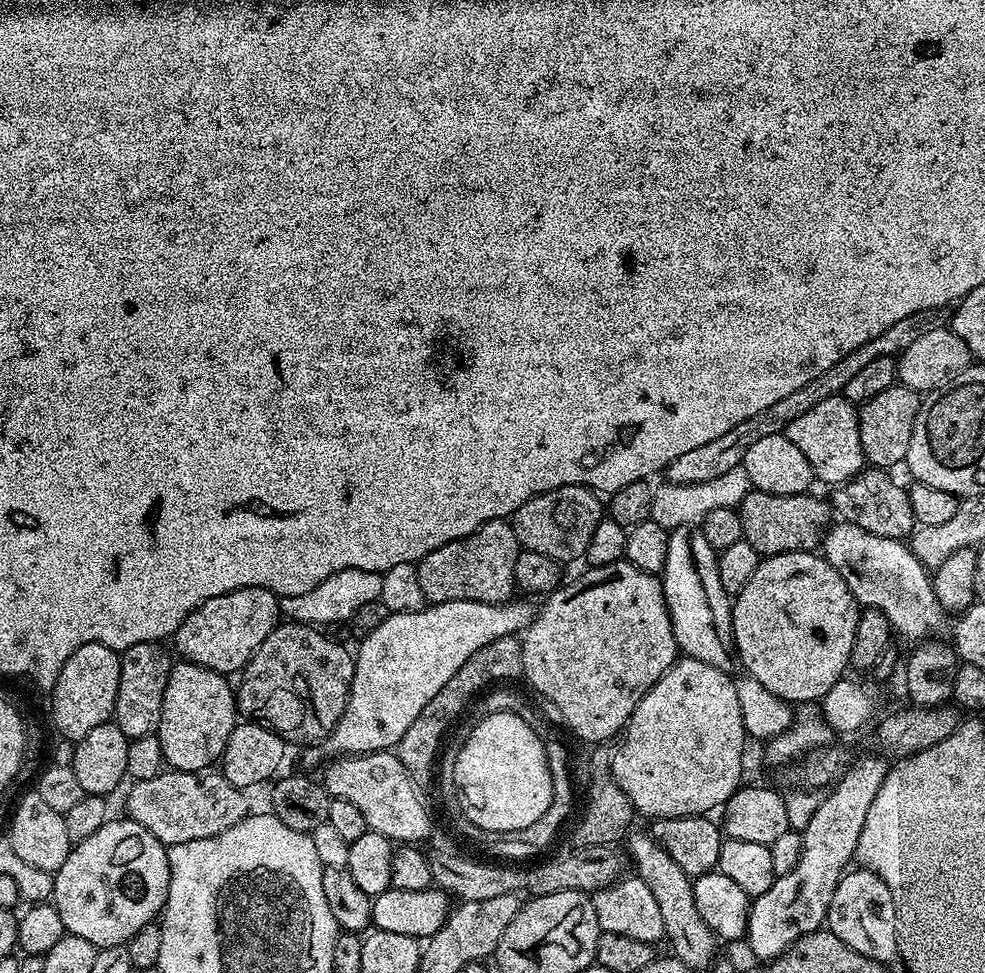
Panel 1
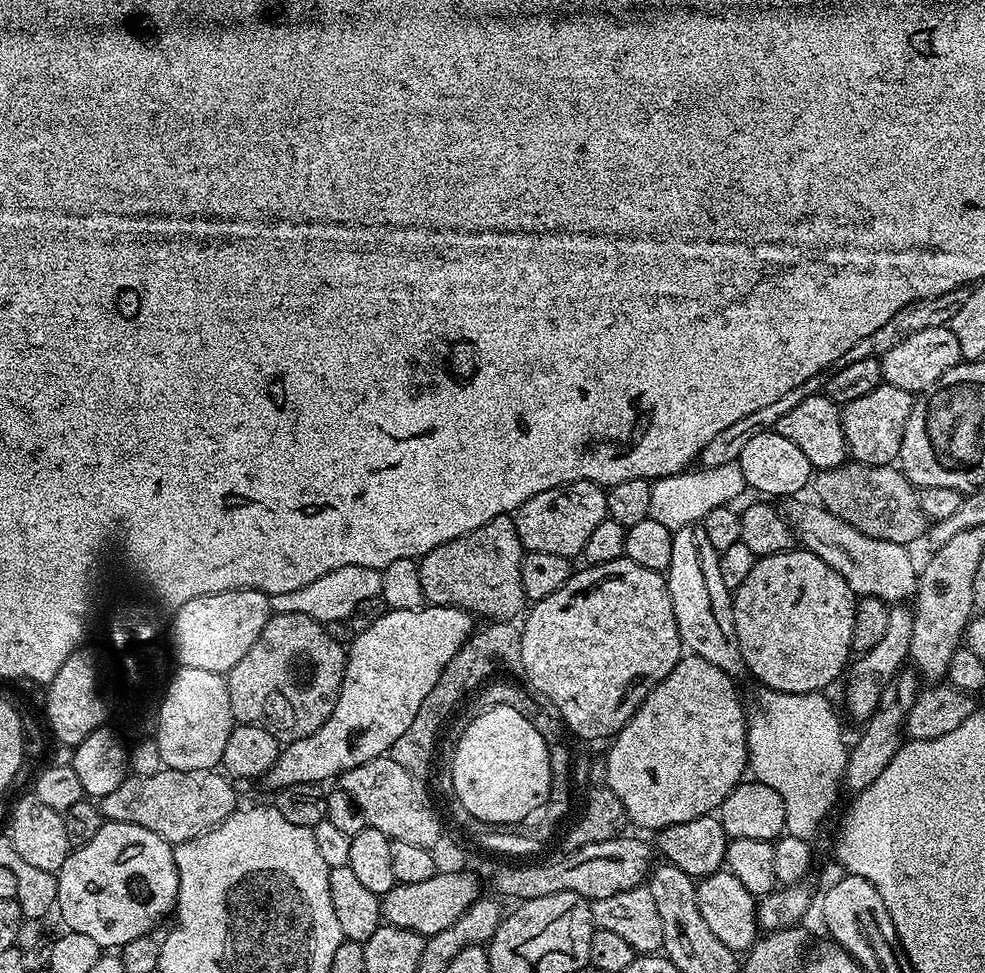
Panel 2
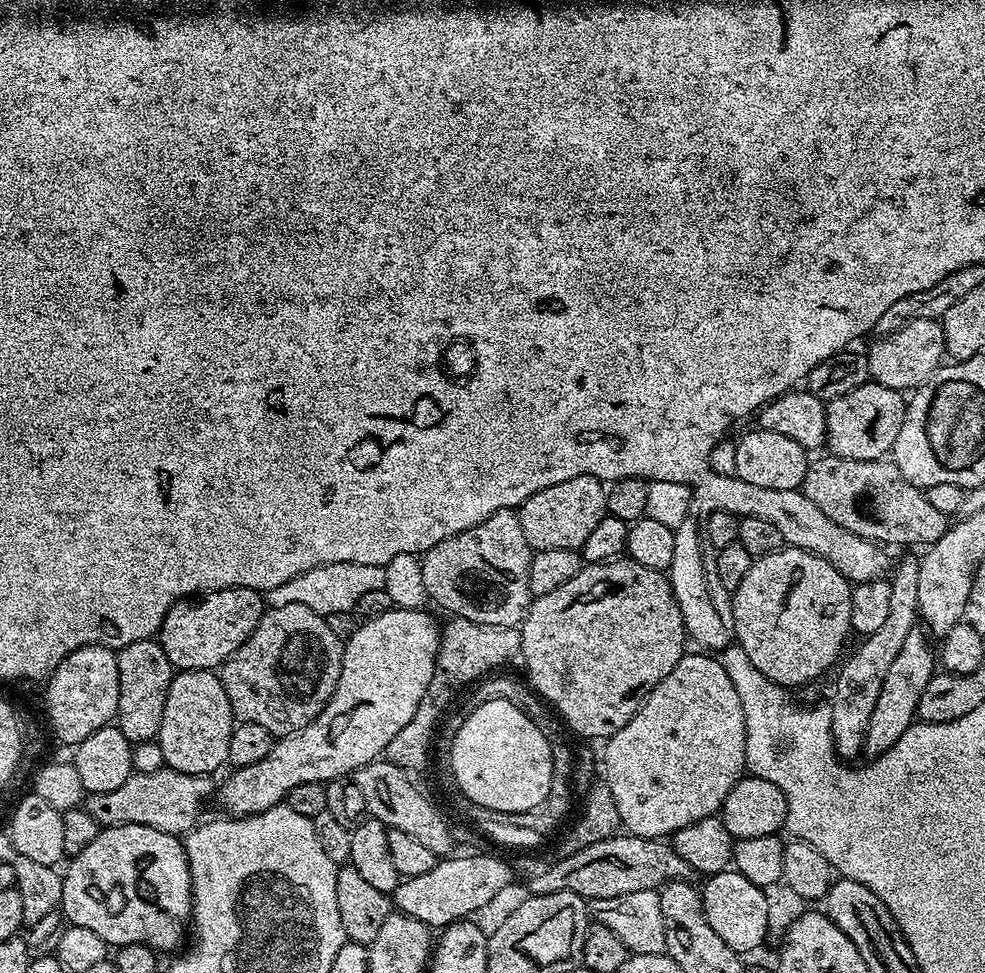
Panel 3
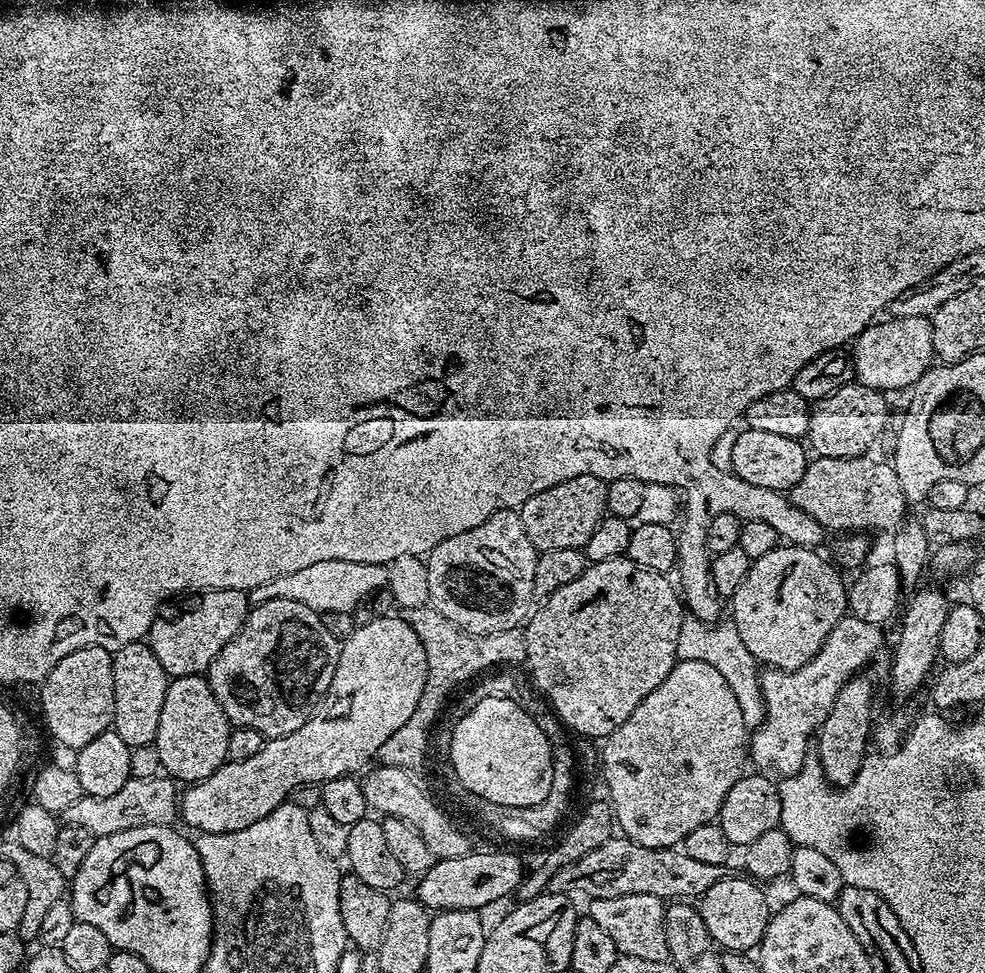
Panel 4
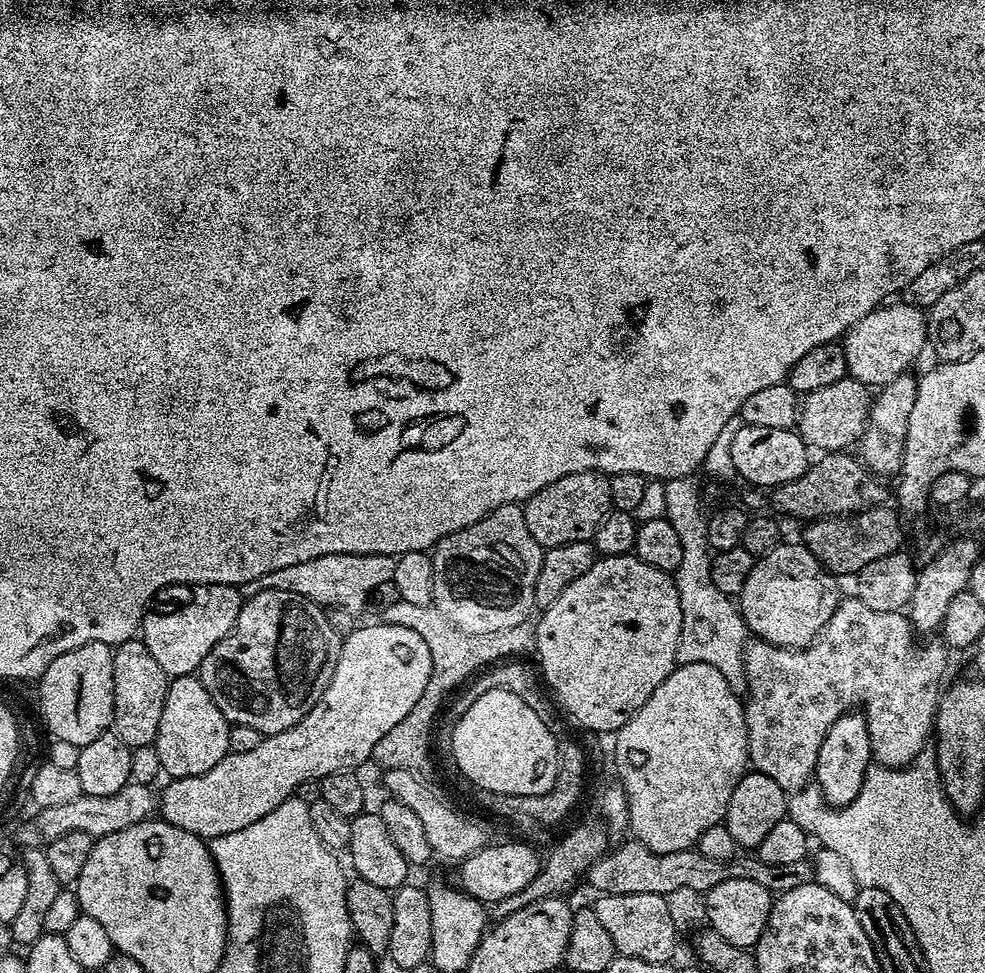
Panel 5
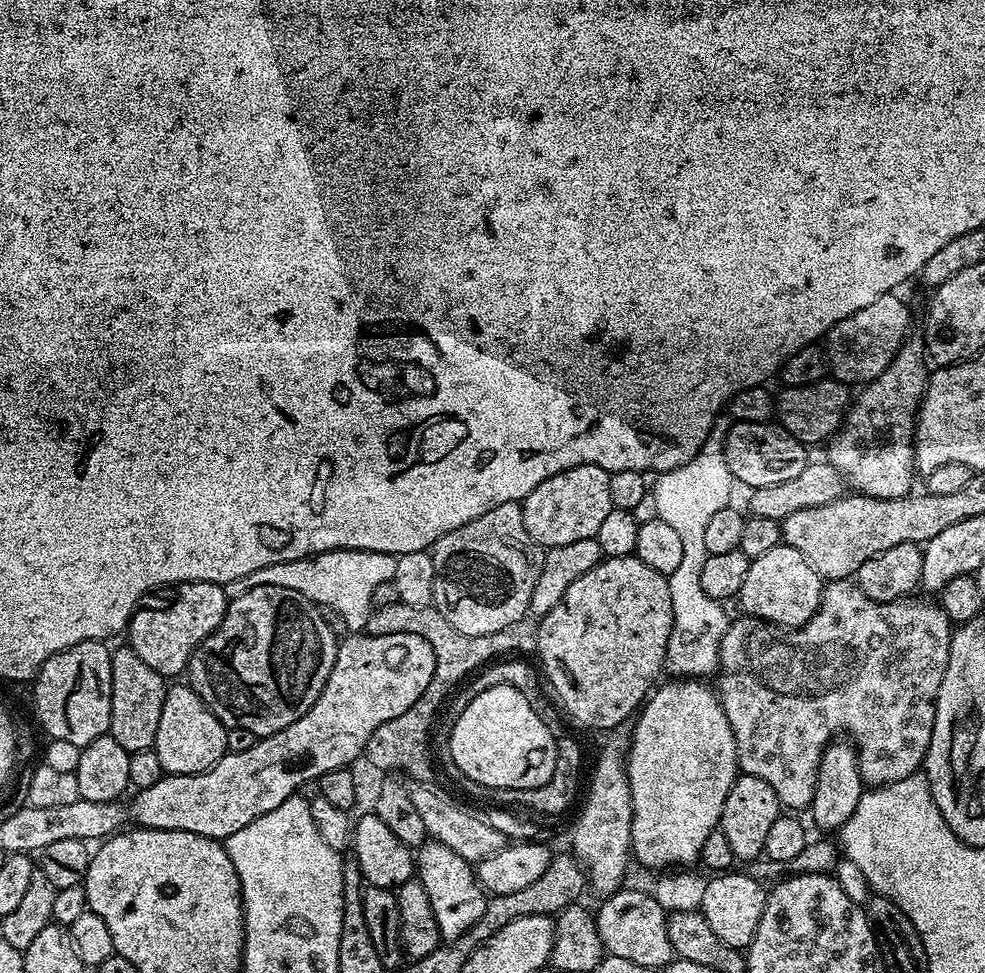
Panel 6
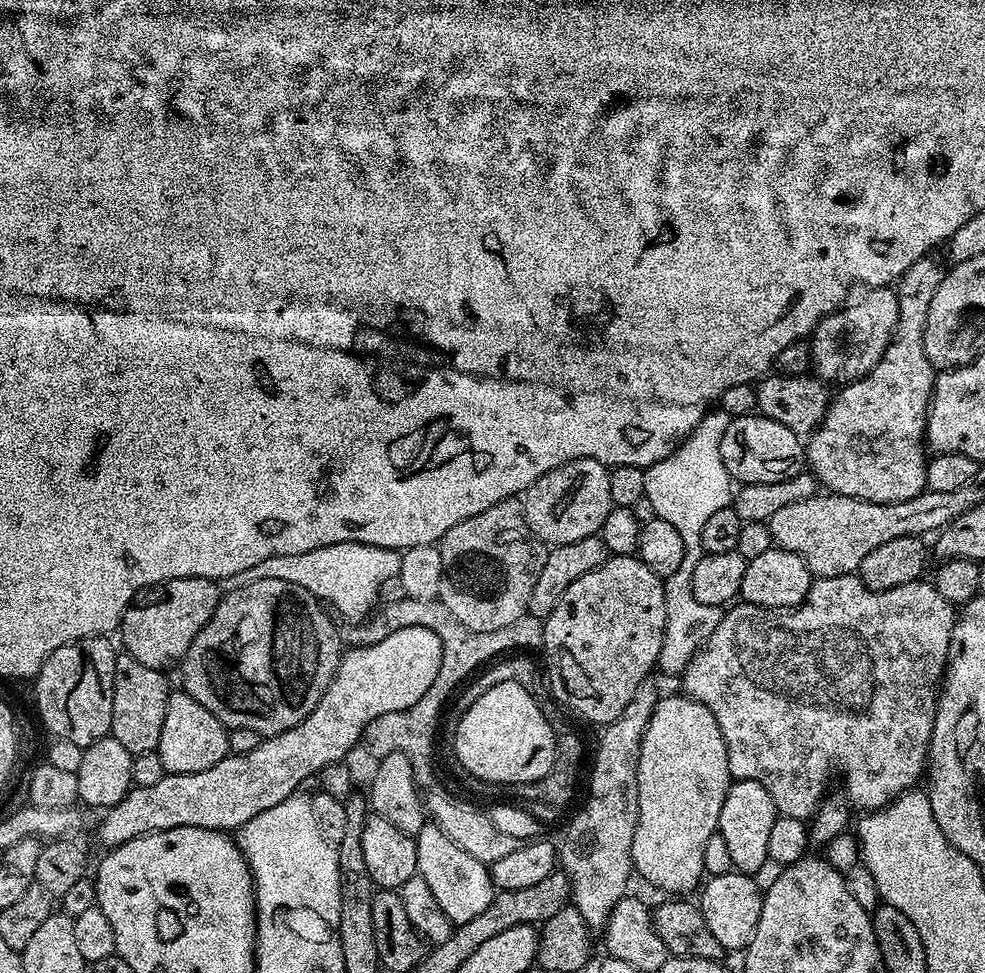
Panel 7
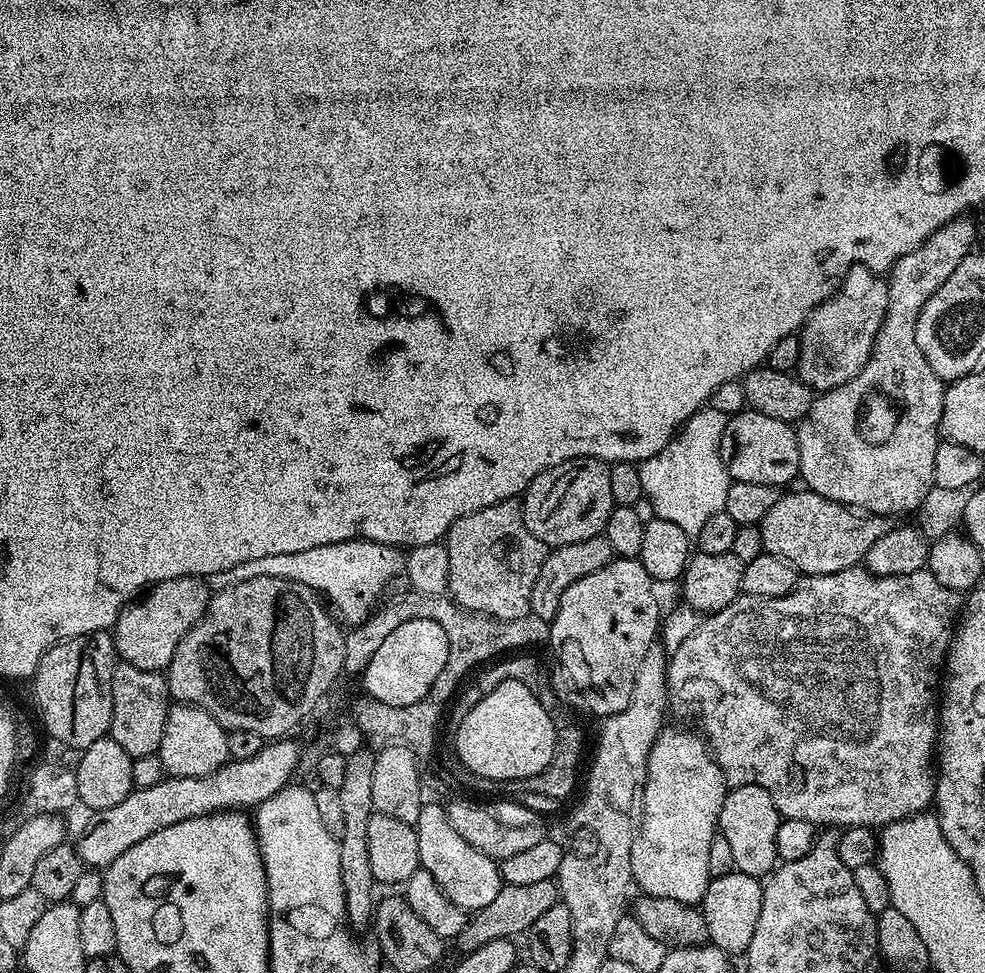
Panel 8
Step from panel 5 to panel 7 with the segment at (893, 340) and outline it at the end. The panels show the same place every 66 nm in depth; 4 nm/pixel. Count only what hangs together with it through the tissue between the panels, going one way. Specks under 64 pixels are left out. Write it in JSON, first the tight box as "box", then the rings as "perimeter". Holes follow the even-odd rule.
{"box":[810,287,900,386],"perimeter":[[[891,287],[873,288],[863,294],[865,296],[857,304],[849,302],[837,312],[831,312],[824,317],[810,337],[810,347],[812,349],[811,371],[829,385],[843,386],[851,384],[853,380],[861,380],[872,372],[874,366],[883,358],[884,352],[888,349],[888,343],[896,335],[896,327],[900,325],[898,295]]]}

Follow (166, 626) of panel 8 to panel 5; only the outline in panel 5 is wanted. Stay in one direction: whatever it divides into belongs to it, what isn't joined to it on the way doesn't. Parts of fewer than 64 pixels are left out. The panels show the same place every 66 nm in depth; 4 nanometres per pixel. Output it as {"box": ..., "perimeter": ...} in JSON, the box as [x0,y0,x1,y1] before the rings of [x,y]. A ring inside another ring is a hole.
{"box":[139,584,242,678],"perimeter":[[[201,584],[193,587],[192,601],[177,612],[149,611],[140,623],[139,635],[146,650],[170,678],[191,676],[199,669],[202,658],[212,647],[226,638],[236,625],[242,603],[241,589],[230,584]]]}

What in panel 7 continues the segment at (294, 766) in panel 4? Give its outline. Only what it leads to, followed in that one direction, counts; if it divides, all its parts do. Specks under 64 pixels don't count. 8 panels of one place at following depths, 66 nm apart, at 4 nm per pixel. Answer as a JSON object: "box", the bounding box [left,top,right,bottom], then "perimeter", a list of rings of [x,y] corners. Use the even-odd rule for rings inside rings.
{"box":[100,626,444,849],"perimeter":[[[410,626],[402,630],[394,630],[382,642],[371,644],[365,648],[352,646],[341,655],[340,664],[336,667],[336,677],[330,682],[328,689],[322,694],[318,706],[298,726],[277,736],[261,739],[258,750],[250,750],[250,754],[225,756],[222,762],[210,766],[210,770],[202,770],[194,774],[166,774],[162,782],[155,786],[142,786],[128,791],[128,797],[118,802],[103,813],[104,821],[100,824],[100,840],[105,849],[117,848],[119,844],[130,842],[139,836],[151,832],[170,830],[178,826],[198,826],[215,832],[231,833],[238,830],[254,814],[262,814],[262,810],[270,810],[270,806],[278,806],[287,796],[293,795],[303,780],[315,777],[323,768],[331,764],[339,764],[352,747],[361,743],[366,726],[374,722],[382,714],[390,714],[398,710],[406,710],[414,706],[430,690],[430,686],[438,678],[444,647],[434,634],[434,630],[420,626]]]}

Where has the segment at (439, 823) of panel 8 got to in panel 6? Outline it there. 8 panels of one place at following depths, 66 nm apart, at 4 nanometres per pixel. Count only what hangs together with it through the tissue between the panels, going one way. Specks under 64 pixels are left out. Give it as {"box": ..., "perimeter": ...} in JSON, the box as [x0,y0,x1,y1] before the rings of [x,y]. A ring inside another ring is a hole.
{"box":[414,838,489,941],"perimeter":[[[431,838],[425,840],[420,848],[415,849],[414,872],[430,898],[441,941],[456,940],[466,934],[466,930],[470,930],[470,926],[474,926],[478,918],[482,918],[489,897],[476,879],[475,867],[469,864],[466,858],[454,854],[450,846],[442,846],[442,842]]]}

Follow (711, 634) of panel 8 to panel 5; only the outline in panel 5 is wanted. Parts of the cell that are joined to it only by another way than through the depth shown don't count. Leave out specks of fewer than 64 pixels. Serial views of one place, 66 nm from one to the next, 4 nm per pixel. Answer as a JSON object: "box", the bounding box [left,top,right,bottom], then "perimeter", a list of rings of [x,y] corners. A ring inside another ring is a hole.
{"box":[743,598,949,794],"perimeter":[[[844,598],[838,607],[830,614],[826,626],[816,635],[816,639],[804,648],[778,648],[775,644],[763,642],[752,642],[744,650],[744,678],[746,681],[746,699],[743,701],[744,722],[748,731],[748,759],[751,767],[755,771],[766,774],[766,778],[774,778],[778,786],[782,786],[785,794],[800,791],[802,788],[809,787],[816,771],[816,759],[818,758],[818,746],[822,746],[822,738],[826,738],[826,730],[834,726],[844,712],[851,712],[861,708],[864,718],[868,723],[868,737],[872,743],[872,759],[881,768],[904,768],[910,764],[915,756],[921,752],[929,743],[930,737],[934,732],[936,723],[936,708],[940,705],[942,695],[942,685],[945,683],[944,671],[948,668],[949,649],[943,643],[924,644],[921,648],[916,648],[912,641],[914,629],[911,620],[904,612],[883,612],[882,610],[870,610],[860,600],[855,598]]]}

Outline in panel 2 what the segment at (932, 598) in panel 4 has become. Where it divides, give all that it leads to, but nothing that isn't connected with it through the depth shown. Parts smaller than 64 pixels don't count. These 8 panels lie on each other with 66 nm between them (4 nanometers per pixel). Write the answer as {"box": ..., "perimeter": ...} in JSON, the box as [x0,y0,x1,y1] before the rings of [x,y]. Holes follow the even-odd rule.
{"box":[843,670,922,794],"perimeter":[[[901,670],[897,672],[895,678],[882,690],[880,706],[874,710],[874,714],[863,725],[860,737],[856,740],[856,745],[851,745],[844,761],[843,783],[853,788],[853,793],[859,794],[868,788],[890,766],[890,758],[900,748],[902,737],[905,735],[905,722],[910,708],[914,706],[916,696],[922,689],[922,681],[915,671]]]}

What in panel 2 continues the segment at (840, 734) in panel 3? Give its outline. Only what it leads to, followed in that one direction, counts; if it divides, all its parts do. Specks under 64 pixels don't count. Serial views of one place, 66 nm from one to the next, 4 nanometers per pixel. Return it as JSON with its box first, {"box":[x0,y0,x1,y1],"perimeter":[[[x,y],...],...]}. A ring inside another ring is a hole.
{"box":[842,604,914,722],"perimeter":[[[896,604],[889,609],[889,623],[886,625],[885,633],[882,634],[881,640],[870,650],[859,653],[846,669],[846,675],[842,680],[842,685],[844,684],[844,708],[854,719],[860,720],[859,722],[867,722],[872,717],[874,710],[880,706],[882,690],[886,690],[886,686],[895,678],[897,672],[905,667],[908,660],[910,638],[913,637],[914,614],[909,607],[908,609],[906,607],[908,606],[904,604]]]}

